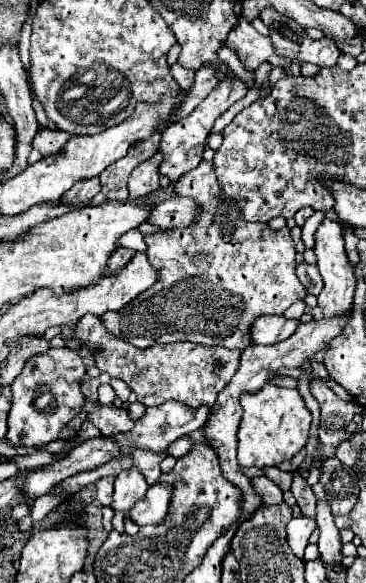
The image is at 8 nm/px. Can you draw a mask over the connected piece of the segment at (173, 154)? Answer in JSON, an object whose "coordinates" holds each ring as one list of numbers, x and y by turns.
{"coordinates":[[238,76,236,80,222,80,210,94,206,100,202,100,184,120,172,124,170,128,166,128,162,132,162,142,158,152,164,152,164,160,160,164,160,174,166,174,170,180,178,180,182,174,190,172,192,168,198,166,198,162,202,160,202,152,206,146,206,138,210,134,210,128,214,124,214,120,226,112,234,102,238,102,240,98,244,98,248,92,248,84]]}

